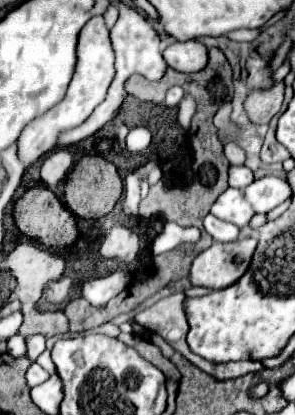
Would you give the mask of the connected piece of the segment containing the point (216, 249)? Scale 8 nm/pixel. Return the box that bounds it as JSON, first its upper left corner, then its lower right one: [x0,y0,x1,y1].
[189,239,257,289]

